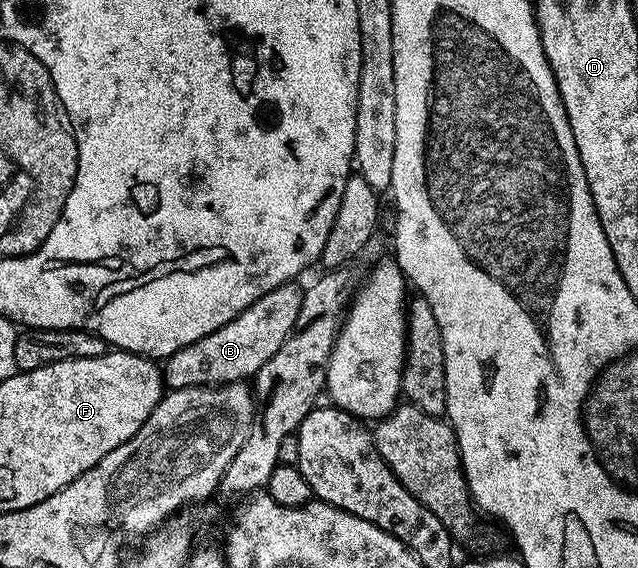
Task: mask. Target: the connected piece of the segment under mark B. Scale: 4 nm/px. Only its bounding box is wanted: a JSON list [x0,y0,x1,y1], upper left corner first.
[163,281,302,391]

